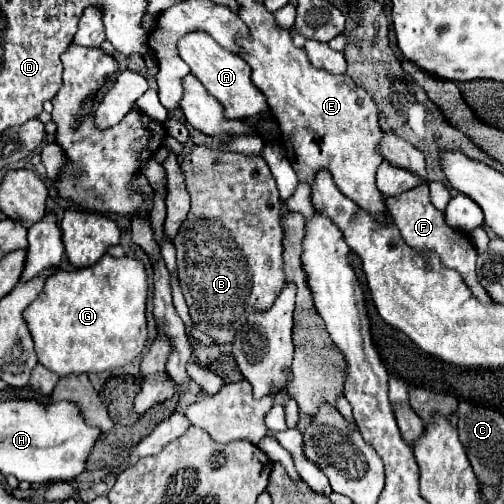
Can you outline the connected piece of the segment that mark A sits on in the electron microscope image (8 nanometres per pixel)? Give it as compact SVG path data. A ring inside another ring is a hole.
M190 32L178 44L180 56L190 66L192 74L204 84L204 88L224 106L224 116L228 120L246 120L254 116L270 116L270 106L264 94L254 86L250 74L252 68L240 60L240 56L224 50L216 40L204 32Z

